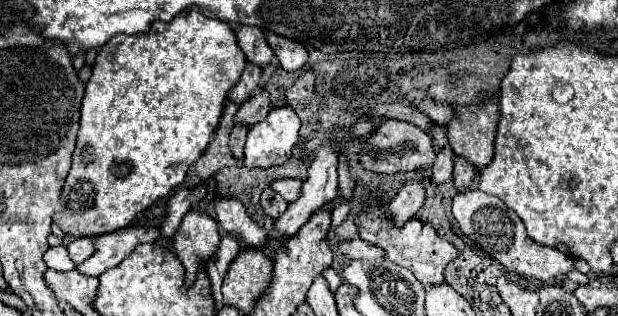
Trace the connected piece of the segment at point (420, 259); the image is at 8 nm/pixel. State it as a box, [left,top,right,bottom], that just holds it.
[356,202,458,288]

